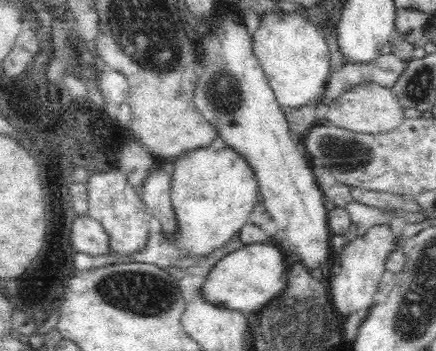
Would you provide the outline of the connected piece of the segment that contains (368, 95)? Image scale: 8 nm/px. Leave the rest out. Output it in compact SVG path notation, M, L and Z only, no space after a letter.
M363 82L359 86L345 90L331 105L327 105L322 121L332 122L333 125L351 132L379 134L379 132L395 130L406 119L404 110L404 107L399 105L392 87L381 86L374 82Z

